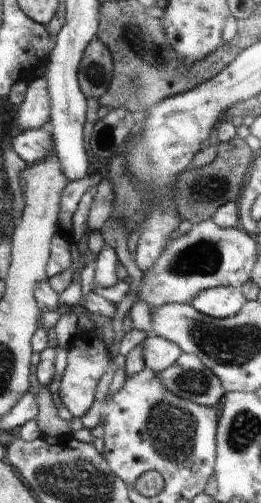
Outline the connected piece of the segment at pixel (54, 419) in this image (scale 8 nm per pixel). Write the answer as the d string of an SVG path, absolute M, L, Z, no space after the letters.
M32 373L30 380L32 380L32 386L30 386L30 391L33 392L38 400L40 406L40 414L38 418L35 418L40 422L40 428L45 435L50 435L54 437L64 436L70 432L70 427L66 420L62 420L58 413L58 409L52 400L48 388L42 387L37 378L36 373Z

